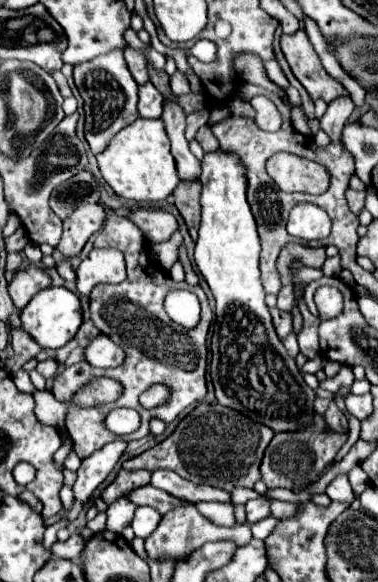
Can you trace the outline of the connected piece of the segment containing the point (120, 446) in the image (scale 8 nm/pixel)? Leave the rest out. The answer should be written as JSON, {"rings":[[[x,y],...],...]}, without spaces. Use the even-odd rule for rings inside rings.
{"rings":[[[114,440],[82,460],[82,466],[78,468],[78,480],[74,484],[76,502],[74,502],[74,508],[68,512],[70,520],[76,520],[84,502],[92,496],[96,486],[110,474],[114,464],[120,460],[124,448],[126,448],[124,440]]]}

